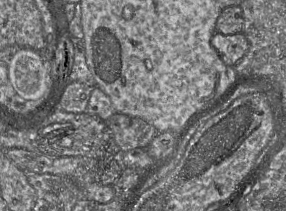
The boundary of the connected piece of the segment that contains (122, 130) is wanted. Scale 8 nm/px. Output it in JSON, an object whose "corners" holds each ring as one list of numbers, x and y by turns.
{"corners":[[115,113,104,122,112,132,121,152,134,148,146,148,158,133,145,120,121,113]]}

